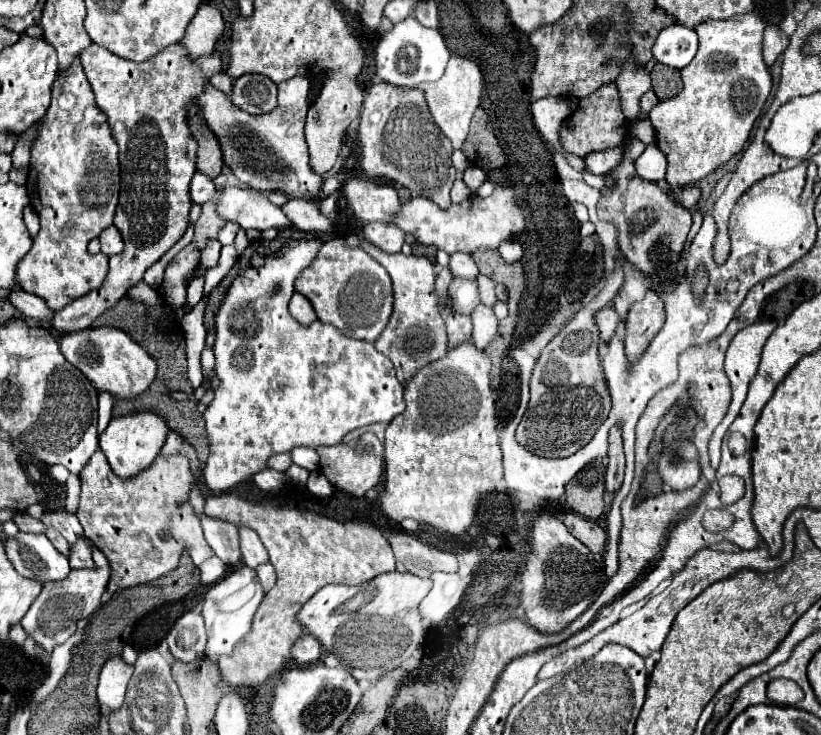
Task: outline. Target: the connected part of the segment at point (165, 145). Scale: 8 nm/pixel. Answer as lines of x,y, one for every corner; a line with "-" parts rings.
92,44
80,54
84,72
88,76
88,82
92,84
92,90
96,94
96,104
100,110
108,114
108,124
112,128
114,140
120,146
120,168
122,168
122,186
120,186
120,202
114,218
114,226
120,230
126,250
118,256
110,258
110,270
104,280
104,284
98,290
92,290
90,294
74,300
66,308
54,312
54,318
50,322
40,322
46,330
54,330
58,336
72,334
78,330
86,330
104,310
112,308
120,298
126,296
126,292
138,284
144,278
144,272
160,260
160,256
170,250
186,232
188,228
188,212
192,208
190,202
190,178
194,176
194,154
196,154
196,142
186,126
186,106
204,90
204,84
208,78
212,78
218,70
222,70
220,56
212,54
206,58
192,60
186,54
186,48
180,44
172,44
152,56
150,60
144,60
140,64
134,64
132,60
124,60
106,48
100,48

